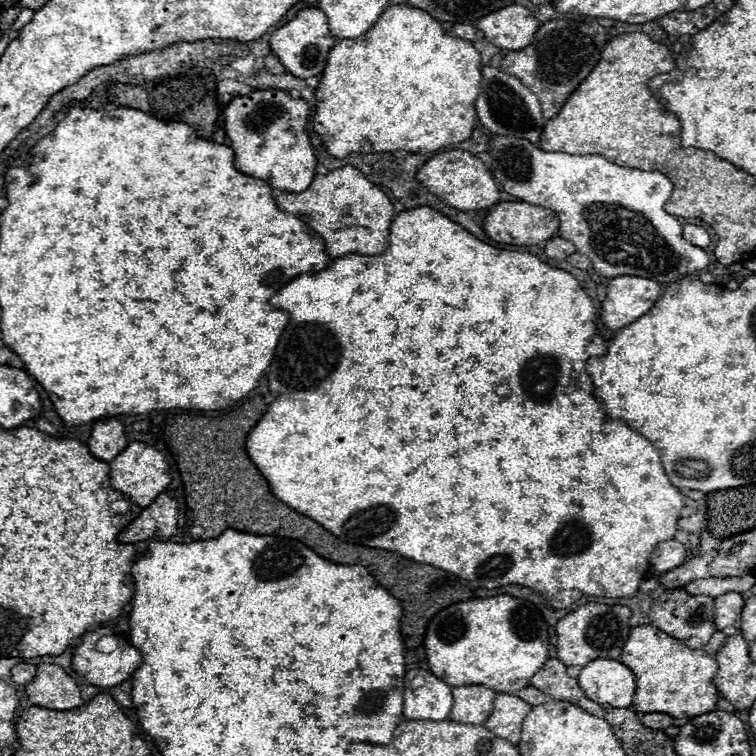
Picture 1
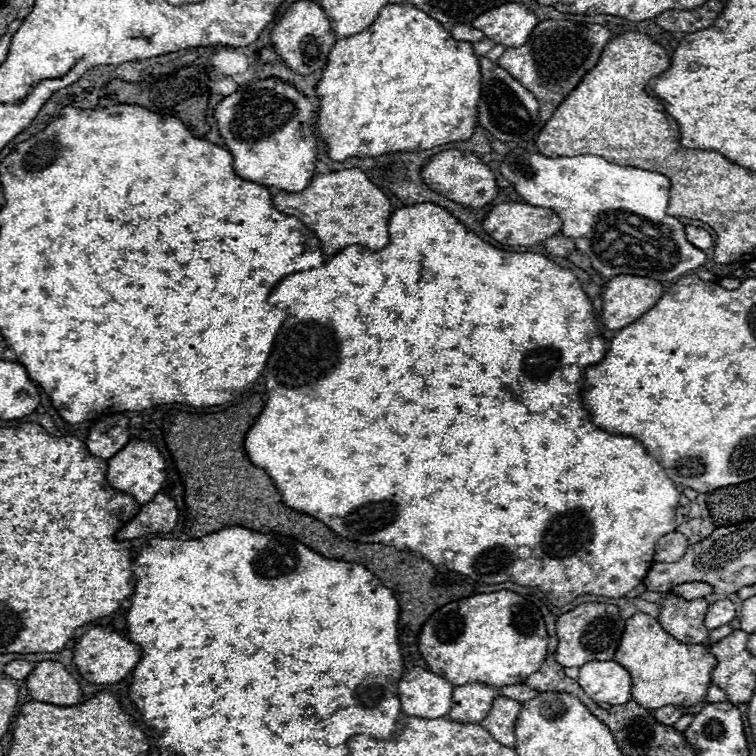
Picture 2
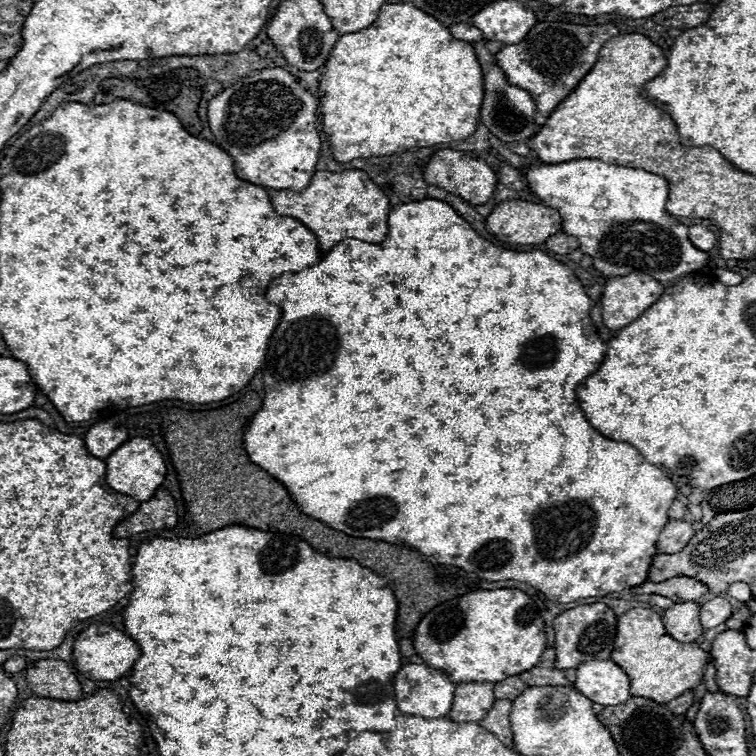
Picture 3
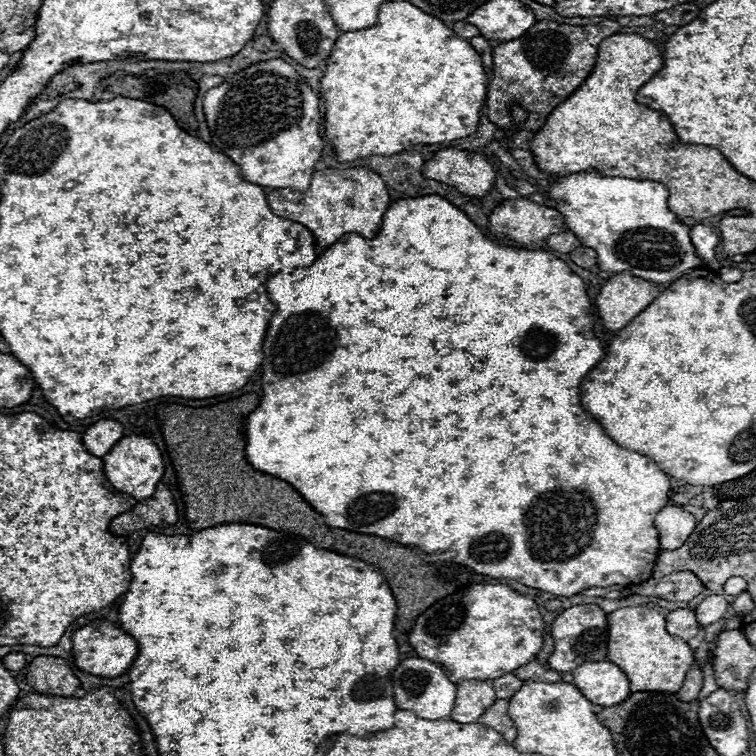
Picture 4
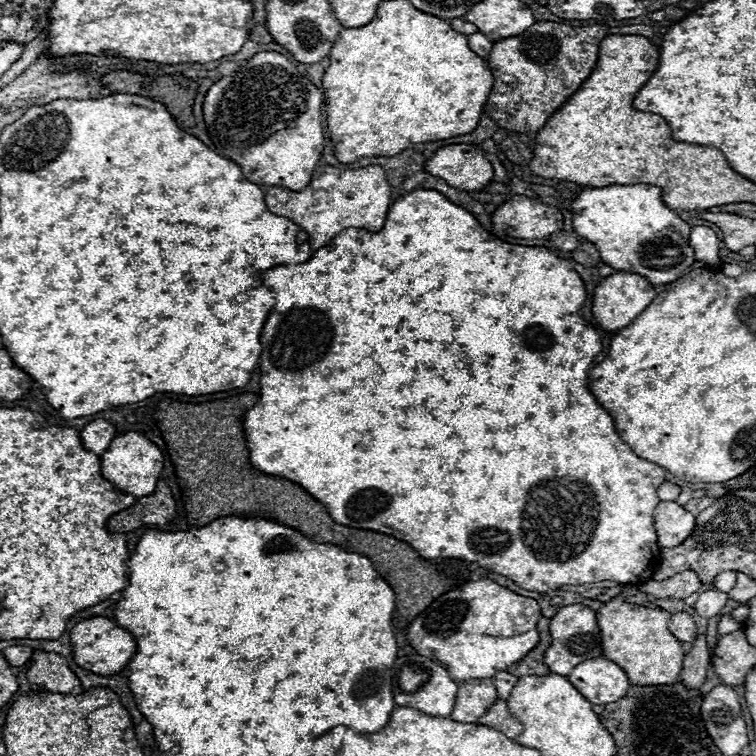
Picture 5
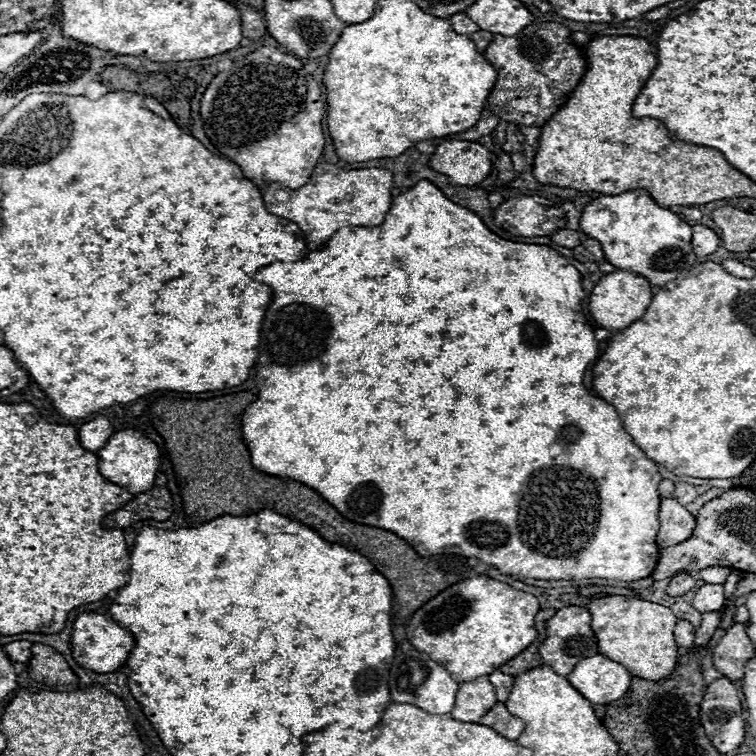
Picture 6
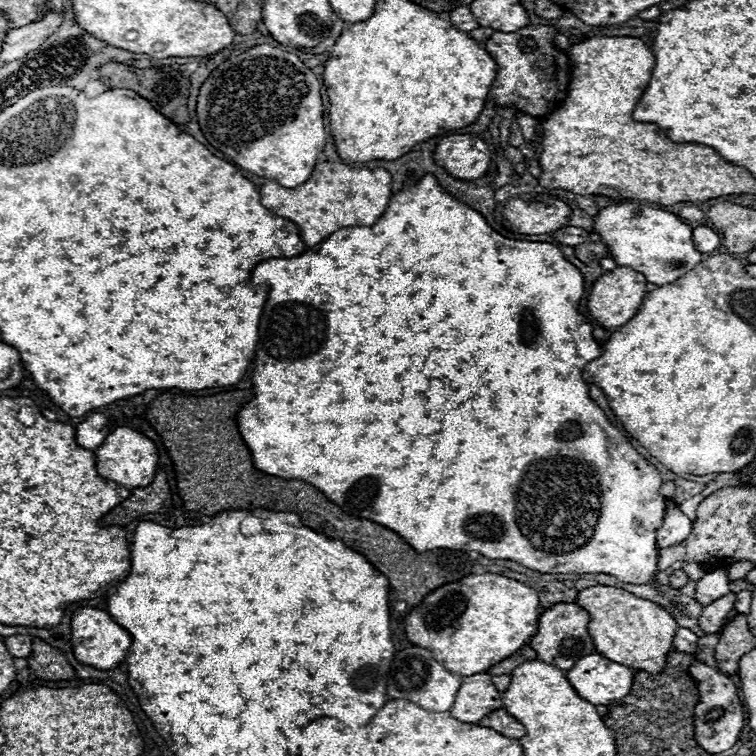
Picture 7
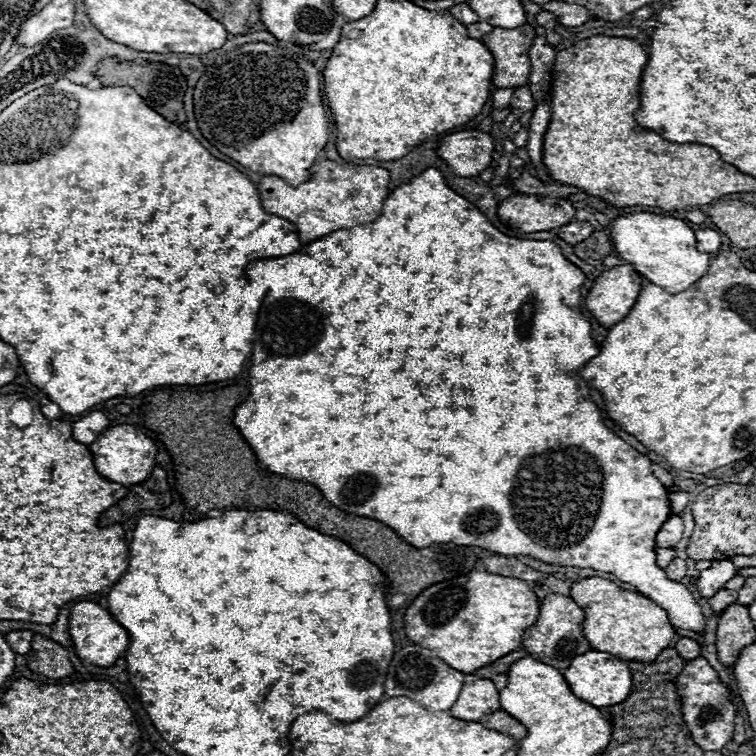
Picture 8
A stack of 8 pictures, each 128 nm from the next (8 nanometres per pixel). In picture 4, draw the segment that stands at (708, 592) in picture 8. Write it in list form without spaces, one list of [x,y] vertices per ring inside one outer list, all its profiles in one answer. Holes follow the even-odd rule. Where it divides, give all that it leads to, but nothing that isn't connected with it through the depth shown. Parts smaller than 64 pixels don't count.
[[[714,594],[696,606],[696,618],[698,618],[700,626],[710,626],[724,618],[726,608],[728,608],[728,602],[722,596]]]

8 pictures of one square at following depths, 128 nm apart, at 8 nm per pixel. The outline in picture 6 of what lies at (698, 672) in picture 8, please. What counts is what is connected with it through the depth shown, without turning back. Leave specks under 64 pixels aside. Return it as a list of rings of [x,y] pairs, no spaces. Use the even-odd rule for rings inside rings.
[[[726,678],[712,682],[700,704],[700,722],[720,754],[730,754],[744,742],[746,722],[738,714],[742,704],[736,686]]]

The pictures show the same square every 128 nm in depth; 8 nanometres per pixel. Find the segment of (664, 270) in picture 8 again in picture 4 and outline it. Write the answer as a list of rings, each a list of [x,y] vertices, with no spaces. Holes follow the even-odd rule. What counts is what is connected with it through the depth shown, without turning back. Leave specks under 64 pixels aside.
[[[596,170],[588,172],[576,172],[562,178],[556,178],[550,182],[548,196],[556,200],[556,210],[564,216],[566,226],[570,232],[574,232],[582,246],[592,248],[598,254],[598,268],[604,272],[632,272],[634,276],[646,278],[654,284],[670,284],[684,276],[690,268],[696,268],[702,264],[702,260],[696,256],[696,250],[692,246],[688,226],[684,226],[676,214],[668,210],[666,198],[668,190],[662,182],[654,180],[630,180],[624,176],[600,176]]]

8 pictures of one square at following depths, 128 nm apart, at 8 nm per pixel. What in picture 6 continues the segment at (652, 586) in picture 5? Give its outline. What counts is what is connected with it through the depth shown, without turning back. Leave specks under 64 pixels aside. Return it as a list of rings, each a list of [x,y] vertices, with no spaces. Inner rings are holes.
[[[676,574],[670,584],[666,586],[668,596],[684,596],[688,590],[694,588],[694,578],[690,574]]]

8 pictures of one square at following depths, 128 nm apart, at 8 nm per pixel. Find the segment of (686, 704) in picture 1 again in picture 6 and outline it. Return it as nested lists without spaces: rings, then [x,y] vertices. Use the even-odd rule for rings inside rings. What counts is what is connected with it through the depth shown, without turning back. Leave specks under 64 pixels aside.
[[[606,596],[594,598],[588,604],[588,610],[592,614],[592,630],[598,638],[602,656],[620,662],[632,676],[644,680],[662,680],[674,672],[680,654],[672,630],[678,620],[670,608],[628,596]]]

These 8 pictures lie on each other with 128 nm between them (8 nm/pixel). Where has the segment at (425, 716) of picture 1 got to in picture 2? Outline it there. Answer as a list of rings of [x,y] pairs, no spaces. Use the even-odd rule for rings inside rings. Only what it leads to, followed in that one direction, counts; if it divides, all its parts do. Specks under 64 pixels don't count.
[[[424,668],[406,670],[398,682],[400,706],[406,716],[442,718],[450,712],[454,686]]]

